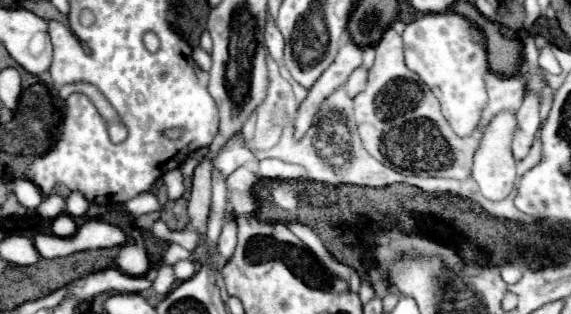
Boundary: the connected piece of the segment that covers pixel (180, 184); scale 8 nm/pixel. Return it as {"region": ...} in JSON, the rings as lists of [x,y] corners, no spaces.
{"region":[[[174,168],[174,170],[166,172],[166,174],[162,176],[162,182],[164,182],[164,186],[166,186],[168,200],[178,200],[178,198],[182,198],[186,186],[184,186],[184,176],[182,176],[180,168]]]}

